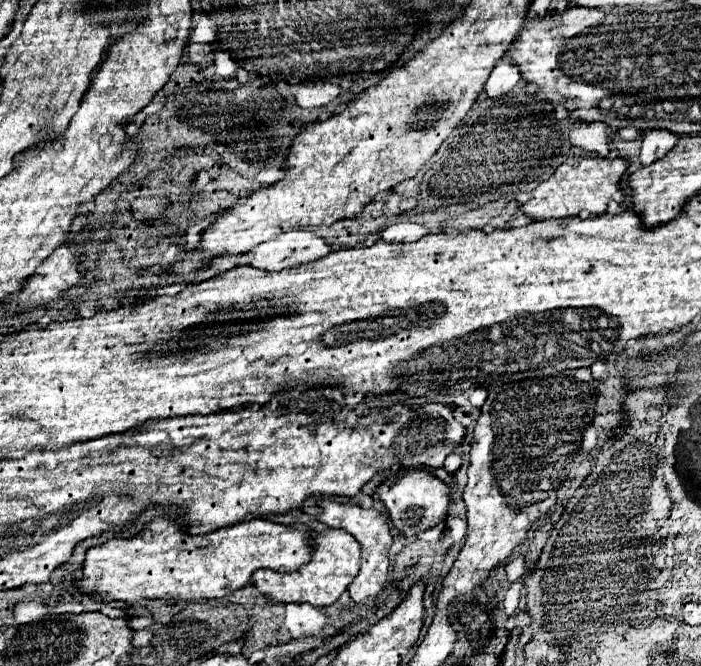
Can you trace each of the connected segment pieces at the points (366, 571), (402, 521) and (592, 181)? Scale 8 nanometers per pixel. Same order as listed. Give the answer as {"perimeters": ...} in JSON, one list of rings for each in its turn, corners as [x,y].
{"perimeters":[[[[322,500],[318,504],[318,508],[322,510],[322,514],[316,516],[320,522],[324,522],[328,528],[342,528],[342,530],[350,532],[358,540],[358,544],[362,548],[362,566],[360,566],[360,572],[352,580],[352,584],[348,586],[350,598],[354,602],[362,602],[368,596],[376,596],[382,590],[382,586],[386,582],[386,576],[388,576],[388,548],[392,544],[392,534],[390,534],[386,518],[376,508],[364,510],[360,506],[340,504],[340,502],[334,502],[334,500]]],[[[406,470],[402,474],[402,478],[398,478],[396,484],[392,484],[392,486],[380,484],[376,488],[380,500],[384,502],[384,506],[388,510],[390,520],[404,536],[414,536],[420,530],[434,528],[448,516],[448,506],[450,506],[448,490],[450,488],[442,480],[438,480],[434,474],[430,474],[426,470]]],[[[572,158],[546,180],[540,182],[532,190],[532,198],[522,206],[522,212],[534,220],[548,220],[548,218],[568,218],[580,214],[604,214],[608,204],[616,200],[618,204],[624,202],[624,192],[620,188],[622,176],[628,170],[630,162],[624,158]]]]}

